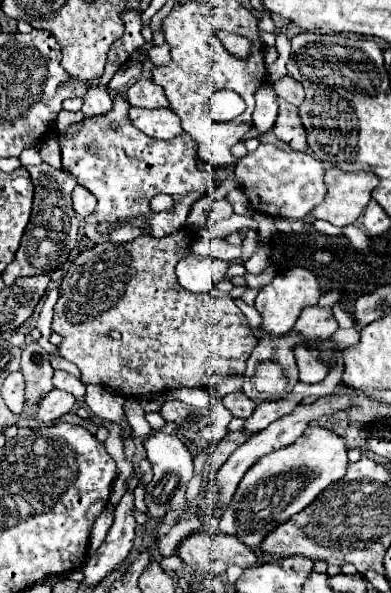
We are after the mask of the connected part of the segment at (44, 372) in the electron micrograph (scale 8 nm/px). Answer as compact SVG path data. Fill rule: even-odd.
M30 342L22 348L22 360L20 360L20 372L26 380L26 404L36 406L42 402L42 398L54 388L52 386L52 366L48 352L40 348L38 342Z

